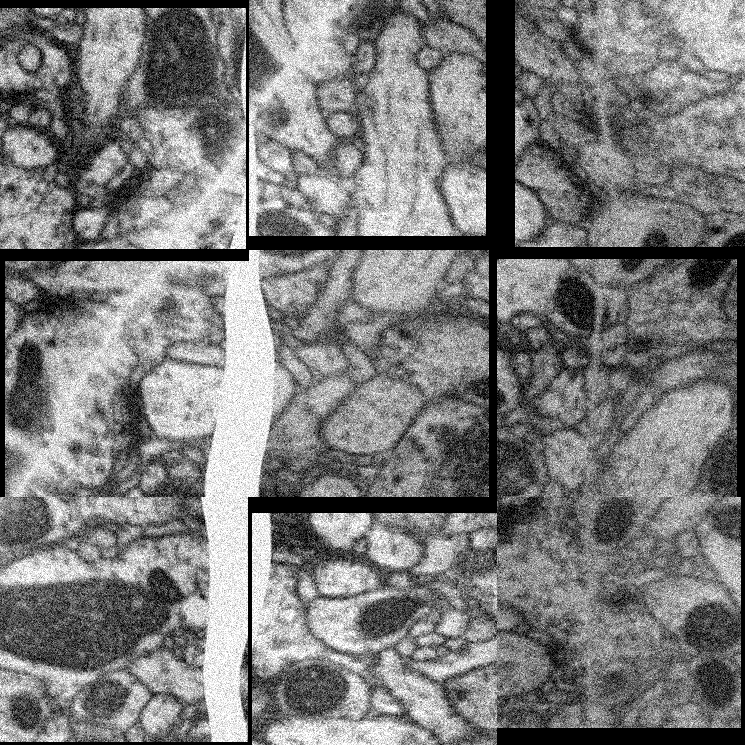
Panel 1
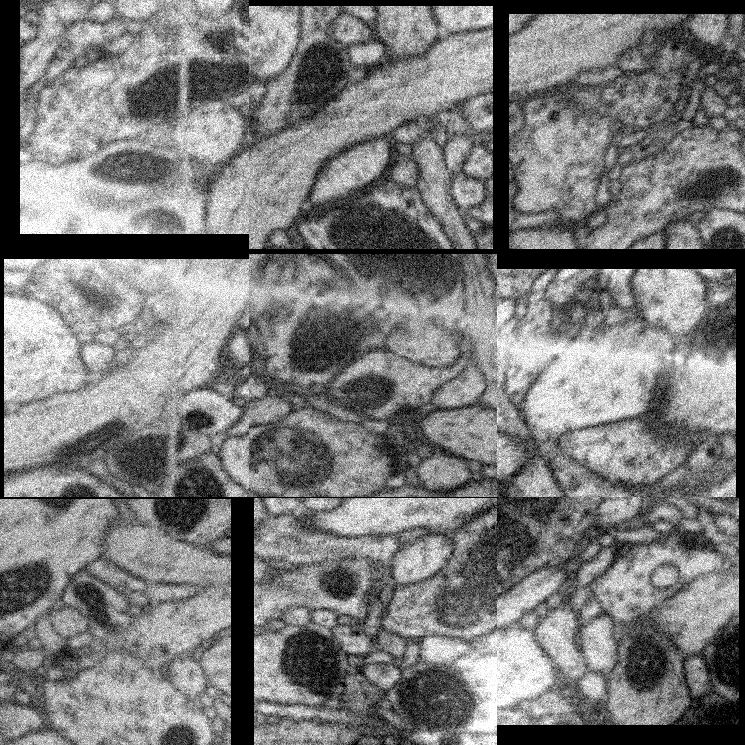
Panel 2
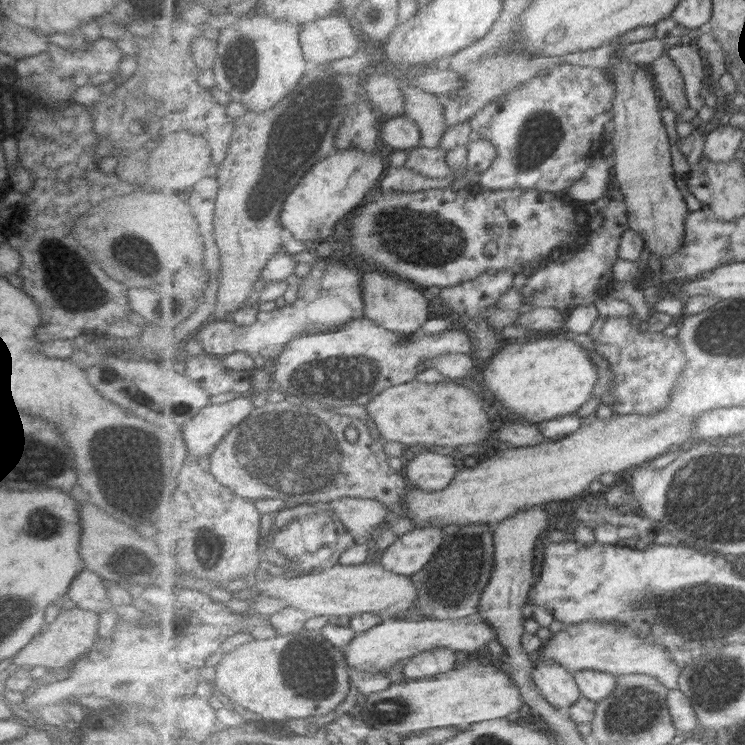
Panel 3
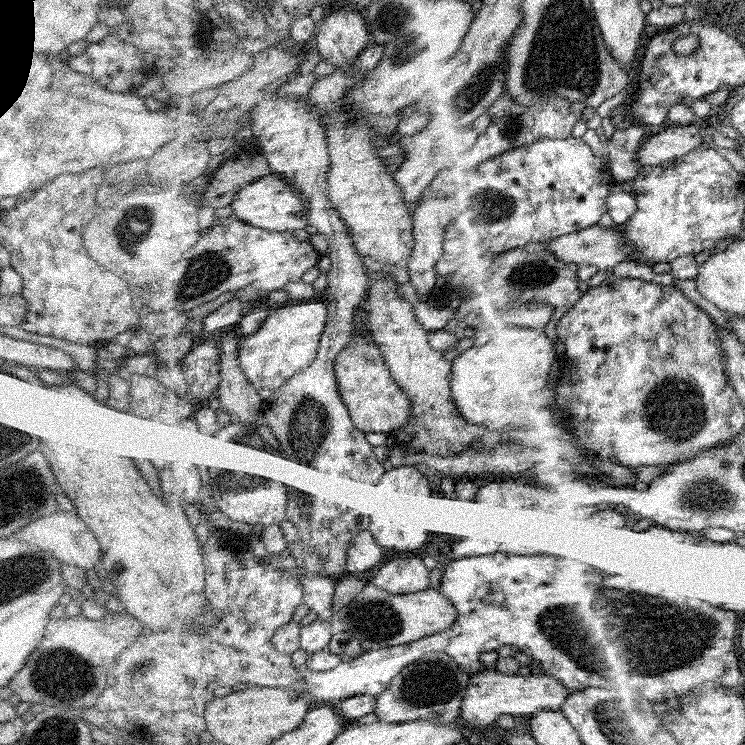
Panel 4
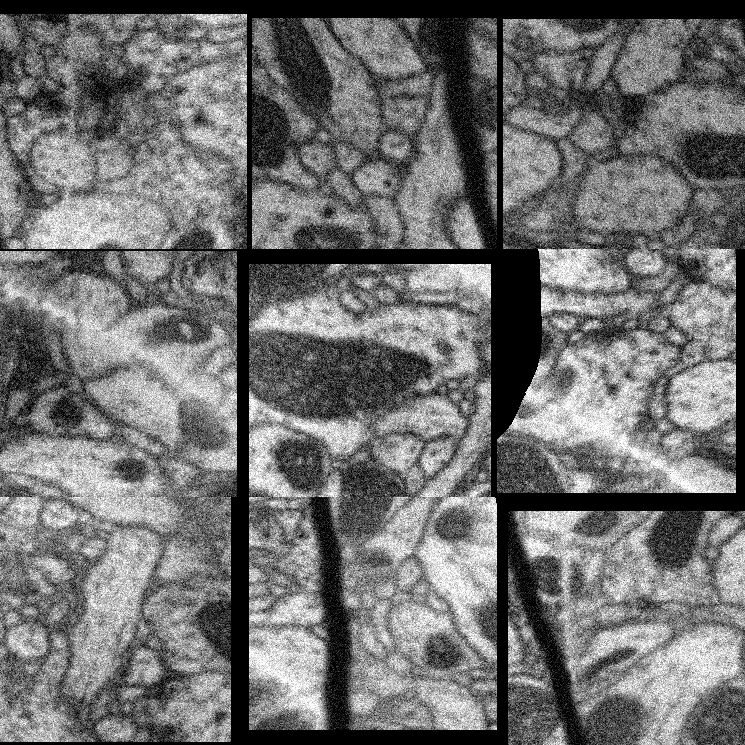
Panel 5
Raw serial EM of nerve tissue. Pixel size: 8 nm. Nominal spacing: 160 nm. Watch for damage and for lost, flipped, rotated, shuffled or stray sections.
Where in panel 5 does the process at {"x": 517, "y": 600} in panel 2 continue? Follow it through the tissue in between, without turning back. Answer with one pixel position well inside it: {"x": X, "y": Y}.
{"x": 136, "y": 399}

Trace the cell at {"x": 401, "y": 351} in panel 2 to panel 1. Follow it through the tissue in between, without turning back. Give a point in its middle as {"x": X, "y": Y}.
{"x": 405, "y": 220}

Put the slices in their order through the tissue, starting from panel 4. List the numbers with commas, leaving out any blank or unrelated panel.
4, 1, 5, 3, 2

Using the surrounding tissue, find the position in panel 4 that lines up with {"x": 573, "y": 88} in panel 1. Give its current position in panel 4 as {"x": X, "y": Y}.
{"x": 211, "y": 82}

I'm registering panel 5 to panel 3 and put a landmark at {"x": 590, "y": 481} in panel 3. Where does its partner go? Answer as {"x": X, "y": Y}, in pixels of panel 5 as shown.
{"x": 626, "y": 468}

